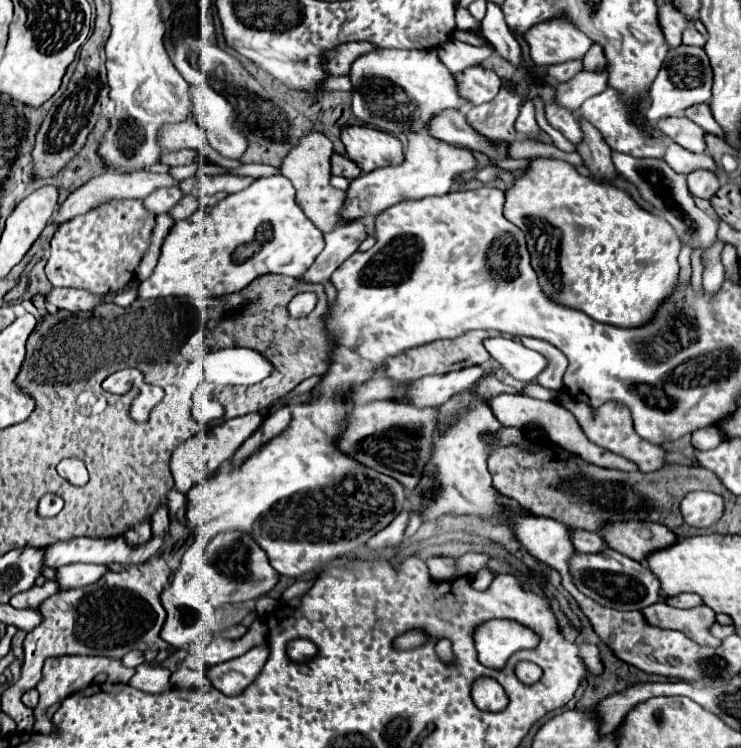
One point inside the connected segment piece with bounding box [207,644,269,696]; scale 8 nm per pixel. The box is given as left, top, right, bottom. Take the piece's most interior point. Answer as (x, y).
(232, 677)

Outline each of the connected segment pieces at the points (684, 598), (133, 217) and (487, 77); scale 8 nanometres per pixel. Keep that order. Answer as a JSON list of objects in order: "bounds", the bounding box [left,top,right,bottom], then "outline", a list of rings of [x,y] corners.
[{"bounds":[667,594,703,608],"outline":[[[679,594],[679,596],[673,596],[673,598],[667,598],[667,604],[673,606],[673,608],[697,608],[697,606],[703,606],[703,600],[701,596],[693,596],[693,594]]]},{"bounds":[45,200,155,300],"outline":[[[109,200],[109,204],[101,204],[101,208],[93,208],[93,212],[61,224],[51,240],[51,256],[45,266],[49,282],[55,288],[81,288],[93,292],[95,296],[105,296],[105,300],[111,300],[135,278],[137,264],[141,264],[141,258],[145,258],[145,252],[149,250],[153,224],[155,216],[151,212],[145,212],[145,204],[141,204],[141,200]]]},{"bounds":[455,66,499,104],"outline":[[[481,66],[457,74],[455,80],[461,88],[461,96],[465,96],[471,104],[489,102],[499,92],[499,76],[493,70],[485,70]]]}]

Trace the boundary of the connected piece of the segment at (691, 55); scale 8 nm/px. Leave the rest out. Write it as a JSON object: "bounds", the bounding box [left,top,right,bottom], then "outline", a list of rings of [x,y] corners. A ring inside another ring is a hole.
{"bounds":[645,44,713,124],"outline":[[[685,44],[671,48],[667,52],[667,60],[665,60],[663,68],[659,70],[659,74],[651,86],[651,94],[649,94],[651,104],[645,110],[647,122],[655,124],[655,120],[661,120],[667,116],[679,116],[689,106],[709,102],[711,86],[713,86],[713,72],[711,72],[711,64],[709,64],[709,58],[703,48],[685,46]],[[671,74],[673,74],[673,80],[671,80]]]}

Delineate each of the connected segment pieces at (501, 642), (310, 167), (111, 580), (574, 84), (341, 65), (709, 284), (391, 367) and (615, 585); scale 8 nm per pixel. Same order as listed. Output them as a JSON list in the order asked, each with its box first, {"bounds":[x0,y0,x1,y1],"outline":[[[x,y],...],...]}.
[{"bounds":[473,620,539,668],"outline":[[[489,620],[473,630],[479,662],[489,668],[503,668],[507,658],[519,650],[531,650],[539,636],[515,620]]]},{"bounds":[281,132,345,232],"outline":[[[309,132],[307,136],[303,136],[299,140],[299,144],[287,154],[287,158],[281,164],[281,174],[285,178],[289,178],[297,190],[297,204],[301,206],[301,210],[305,212],[305,216],[309,216],[309,220],[313,220],[313,224],[323,232],[331,232],[339,222],[341,222],[341,208],[345,204],[345,192],[343,190],[335,190],[329,186],[329,158],[333,154],[333,146],[329,142],[329,138],[321,132]]]},{"bounds":[1,544,187,732],"outline":[[[177,544],[177,548],[169,548],[169,552],[161,552],[161,556],[155,556],[153,560],[147,560],[145,564],[137,564],[137,566],[129,566],[123,572],[107,572],[101,580],[97,580],[95,584],[89,586],[81,586],[81,588],[73,588],[73,590],[61,590],[53,596],[49,596],[47,600],[43,600],[41,604],[41,614],[43,614],[43,622],[27,634],[23,646],[25,646],[25,658],[23,658],[23,668],[21,668],[21,678],[13,685],[9,686],[3,692],[3,700],[1,700],[1,710],[11,716],[17,724],[17,730],[29,732],[33,726],[33,710],[29,710],[23,702],[21,696],[29,690],[29,688],[37,688],[37,684],[41,682],[41,668],[43,668],[43,660],[47,656],[65,656],[65,654],[89,654],[89,656],[107,656],[107,658],[115,658],[121,660],[129,650],[163,650],[167,648],[167,644],[159,638],[159,632],[163,628],[165,622],[165,608],[161,606],[159,594],[163,592],[169,576],[171,576],[171,568],[167,564],[167,560],[177,554],[183,552],[187,544]]]},{"bounds":[557,70,607,112],"outline":[[[581,70],[571,80],[557,84],[557,104],[561,108],[575,112],[587,98],[603,92],[607,88],[607,70],[603,72],[585,72]]]},{"bounds":[325,42,375,76],"outline":[[[369,42],[343,44],[343,46],[339,46],[337,50],[325,54],[325,56],[327,56],[325,68],[327,68],[333,76],[343,76],[343,74],[347,74],[347,70],[351,68],[351,64],[353,64],[353,60],[355,60],[357,56],[367,54],[367,52],[371,52],[371,50],[375,50],[375,46],[369,44]]]},{"bounds":[703,240,725,296],"outline":[[[719,240],[707,252],[703,262],[703,287],[709,296],[717,294],[721,290],[721,285],[725,279],[725,270],[721,262],[721,252],[724,242]]]},{"bounds":[385,330,491,382],"outline":[[[471,330],[459,338],[453,338],[453,340],[435,340],[425,346],[405,350],[405,352],[401,352],[401,356],[389,356],[385,376],[389,376],[395,382],[413,382],[413,380],[427,376],[427,374],[447,374],[447,372],[461,370],[467,366],[483,364],[485,360],[489,360],[489,352],[483,346],[483,340],[487,340],[489,336],[491,336],[491,332]]]},{"bounds":[569,548,661,610],"outline":[[[605,548],[605,552],[595,554],[573,554],[569,560],[569,572],[573,576],[573,584],[577,584],[577,590],[605,608],[641,610],[661,600],[659,580],[651,574],[651,570],[645,564],[631,560],[611,548]]]}]

